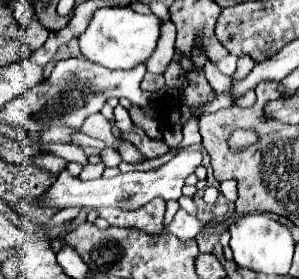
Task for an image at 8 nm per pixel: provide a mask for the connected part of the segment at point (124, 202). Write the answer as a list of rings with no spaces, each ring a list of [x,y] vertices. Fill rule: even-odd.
[[[183,148],[177,152],[173,160],[163,164],[157,170],[149,172],[127,172],[119,174],[115,178],[97,178],[97,180],[79,180],[73,178],[67,170],[63,170],[57,178],[57,182],[37,200],[41,206],[47,208],[69,208],[69,206],[81,206],[81,208],[101,208],[101,206],[113,206],[113,208],[123,208],[123,210],[137,210],[139,206],[151,202],[153,198],[163,198],[163,200],[179,200],[181,198],[181,188],[185,184],[185,178],[195,172],[195,168],[201,164],[203,154],[197,150]]]

